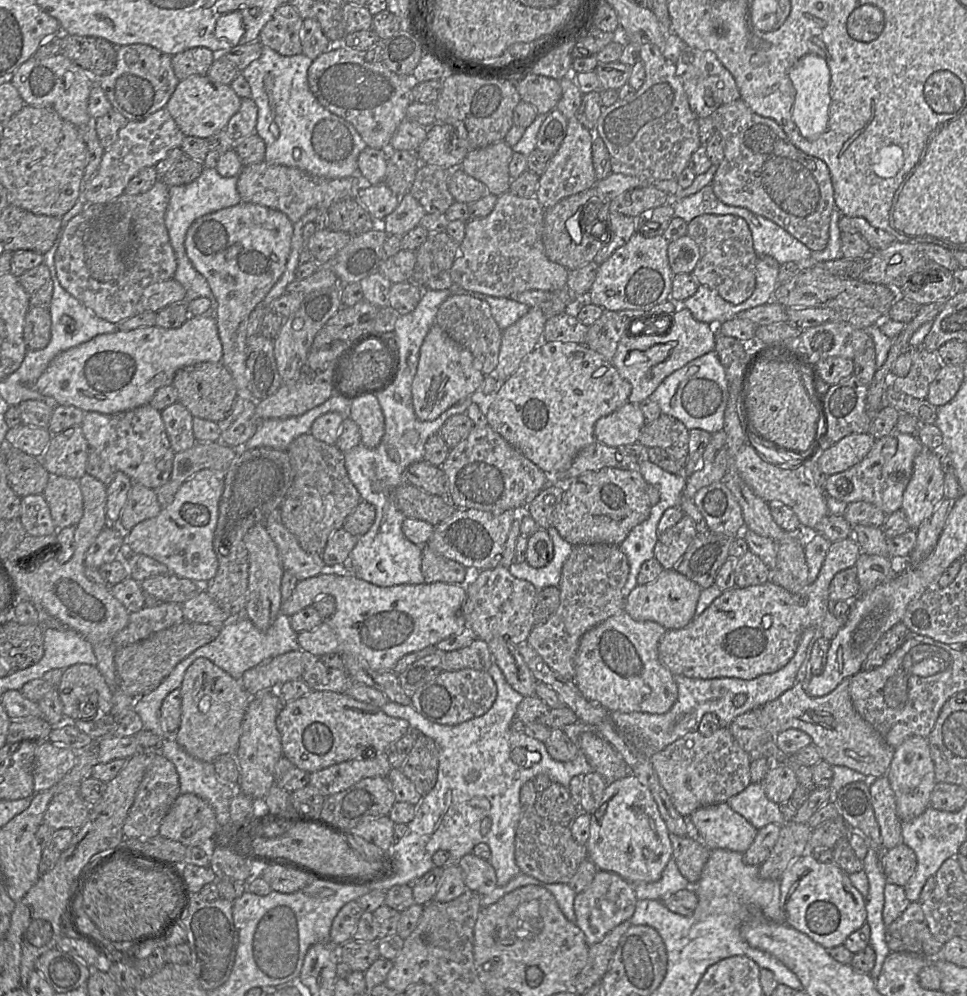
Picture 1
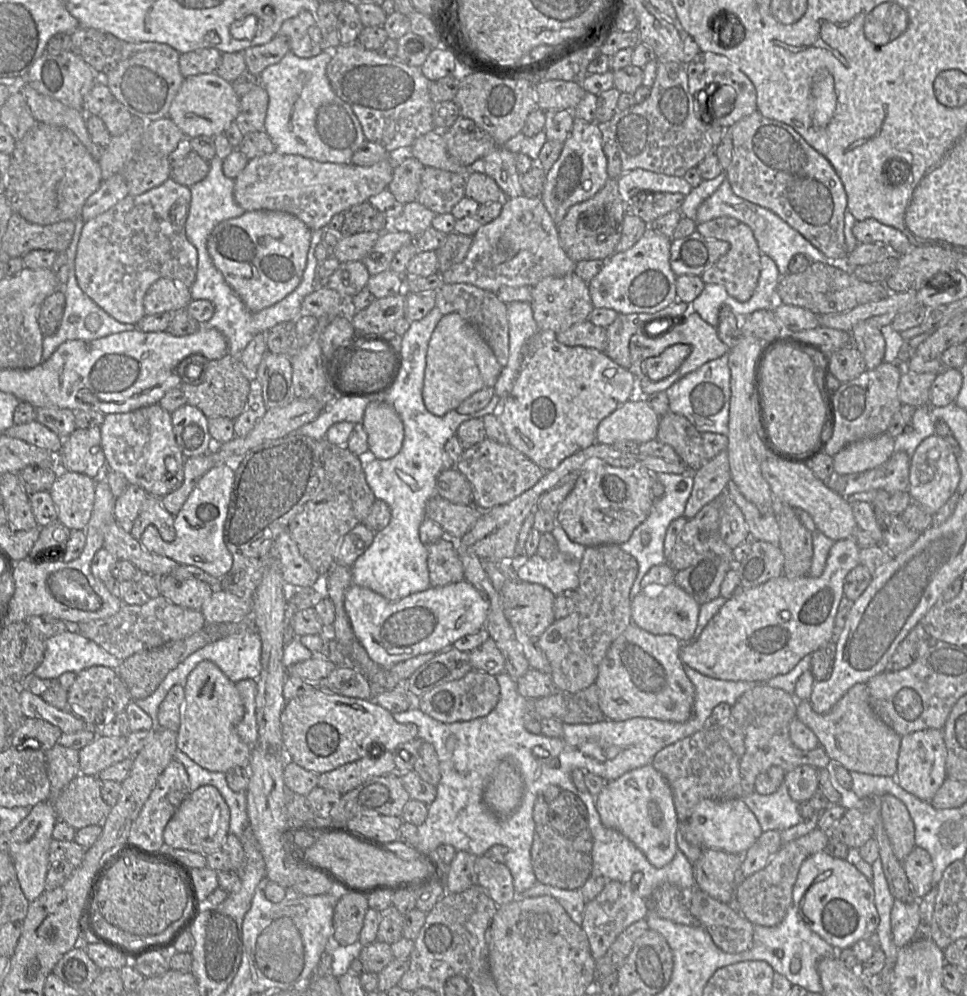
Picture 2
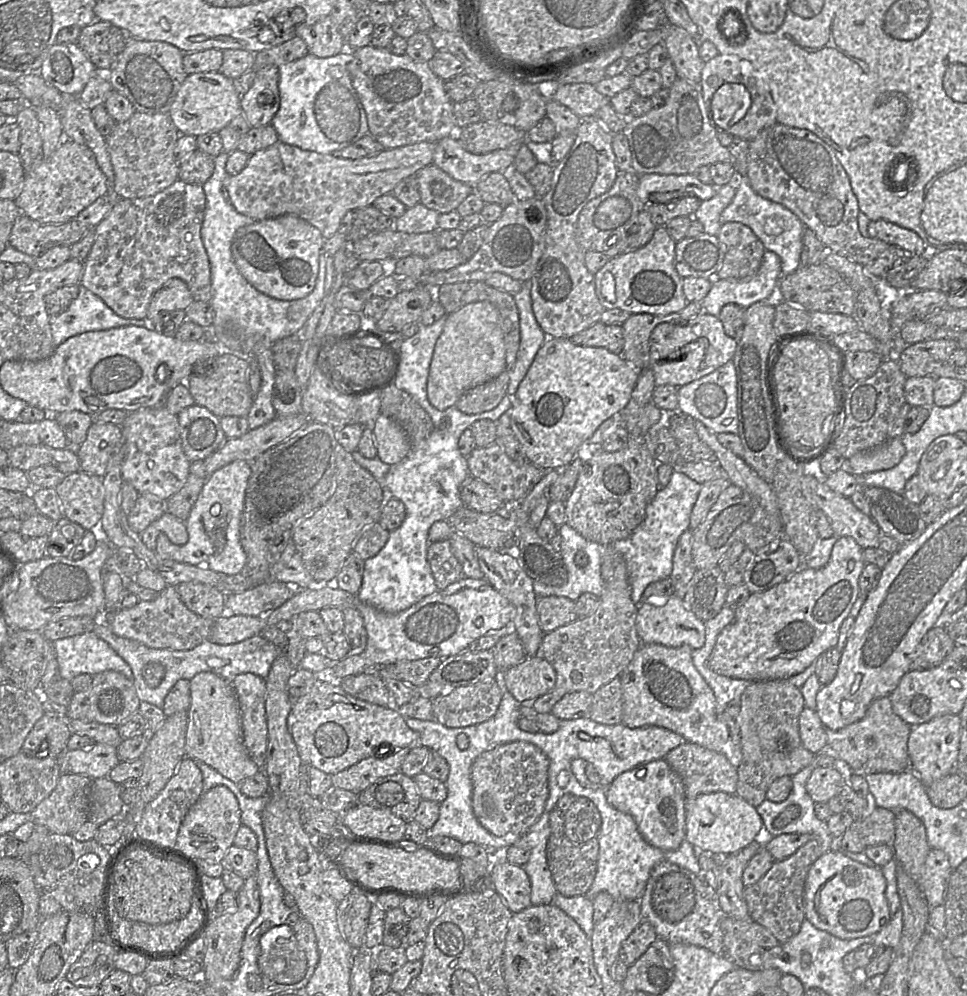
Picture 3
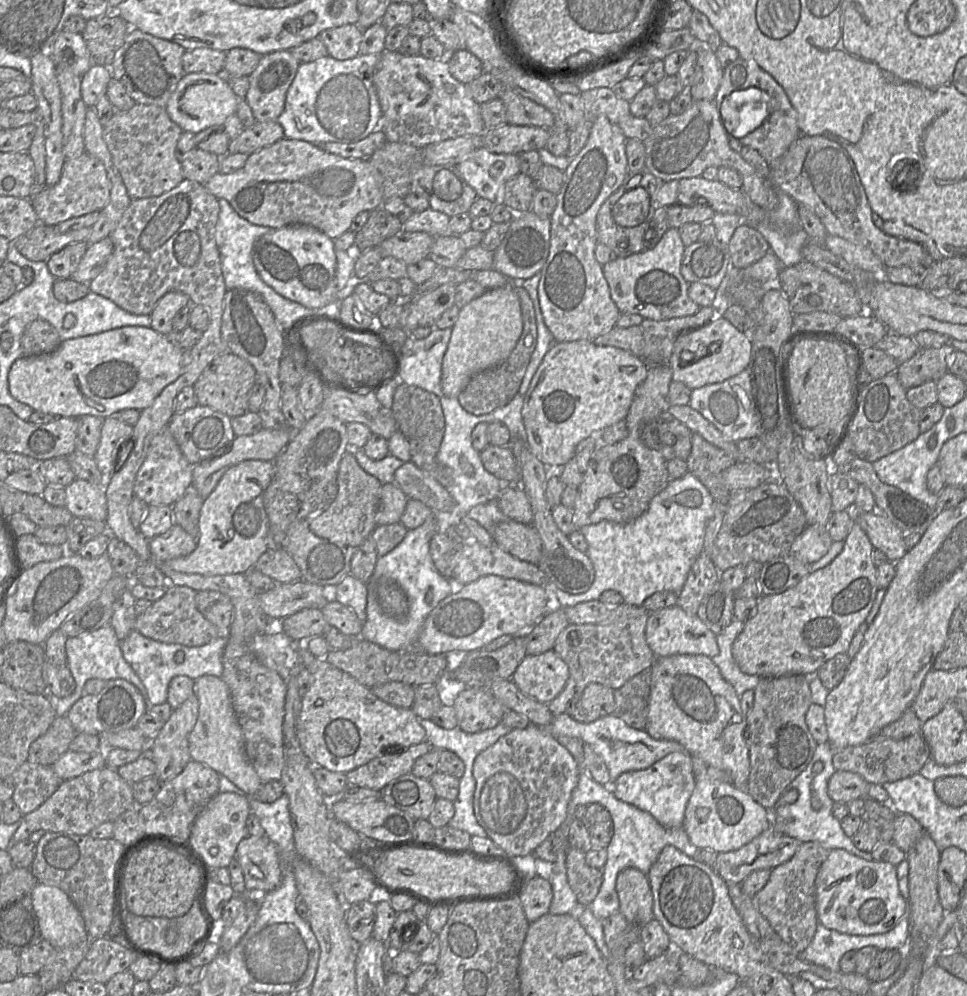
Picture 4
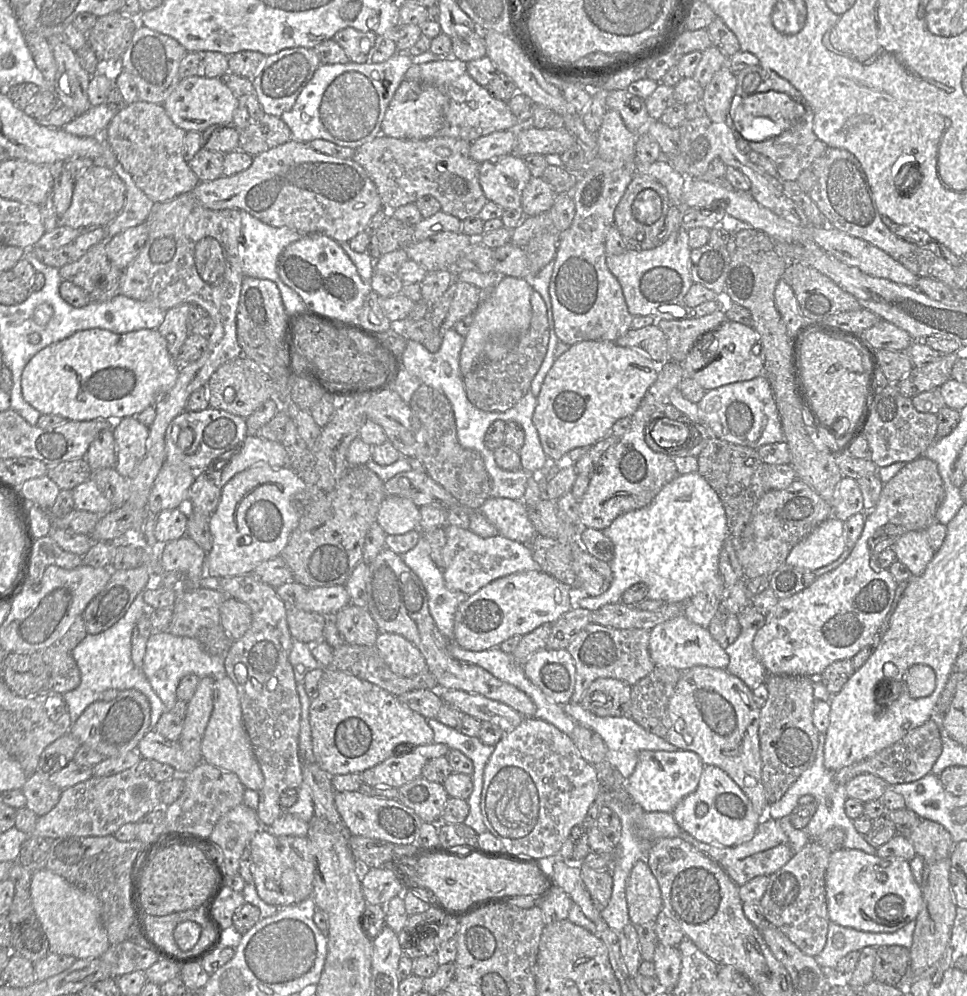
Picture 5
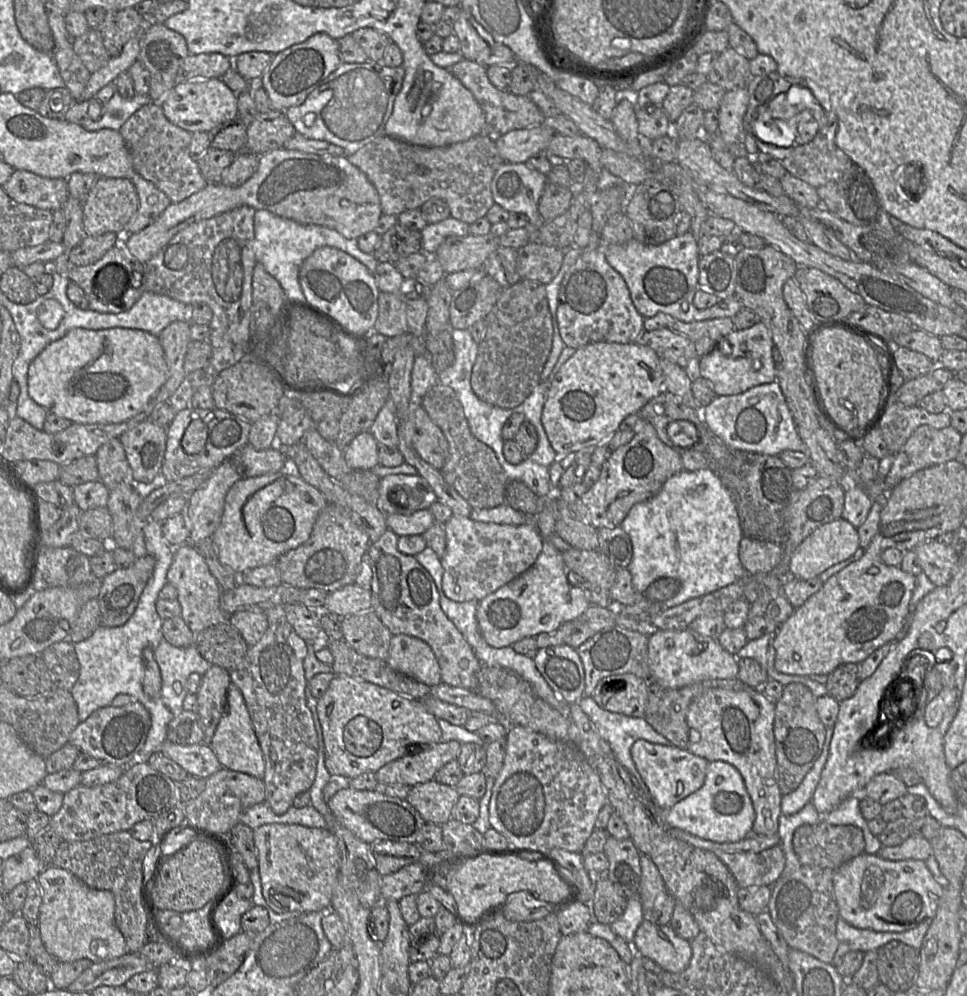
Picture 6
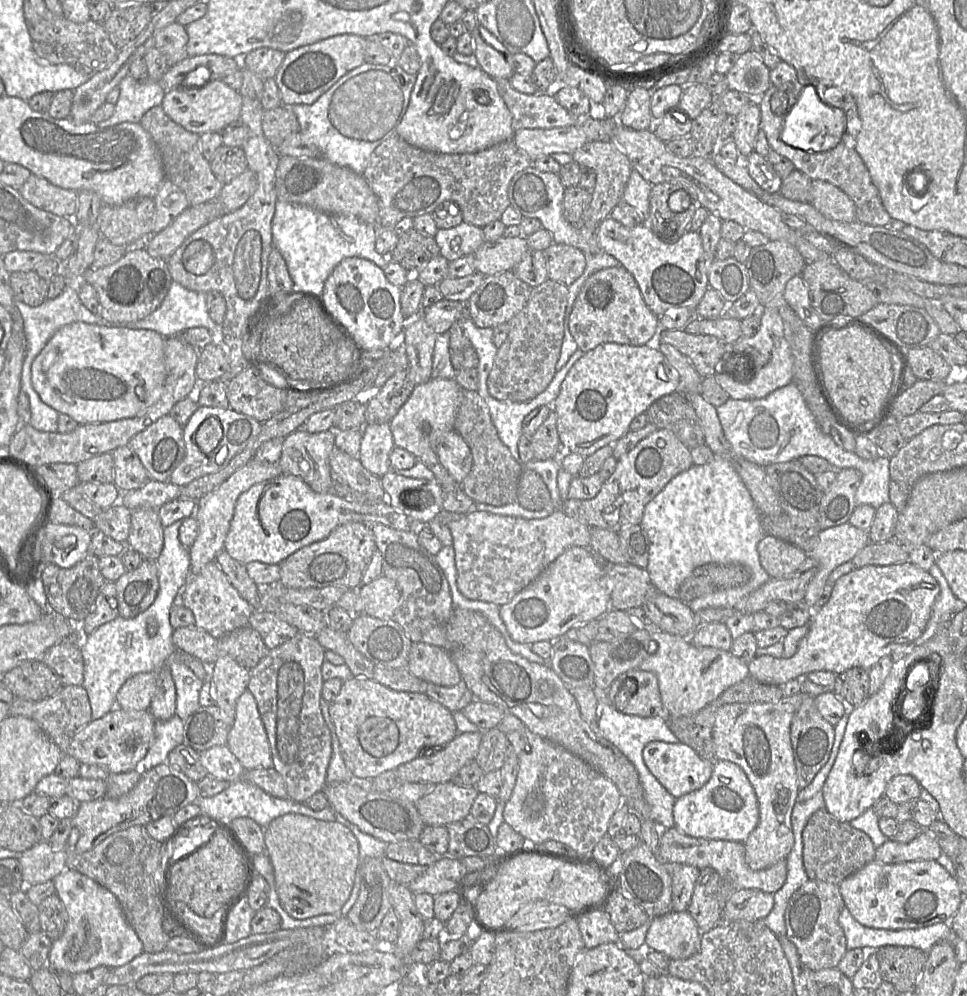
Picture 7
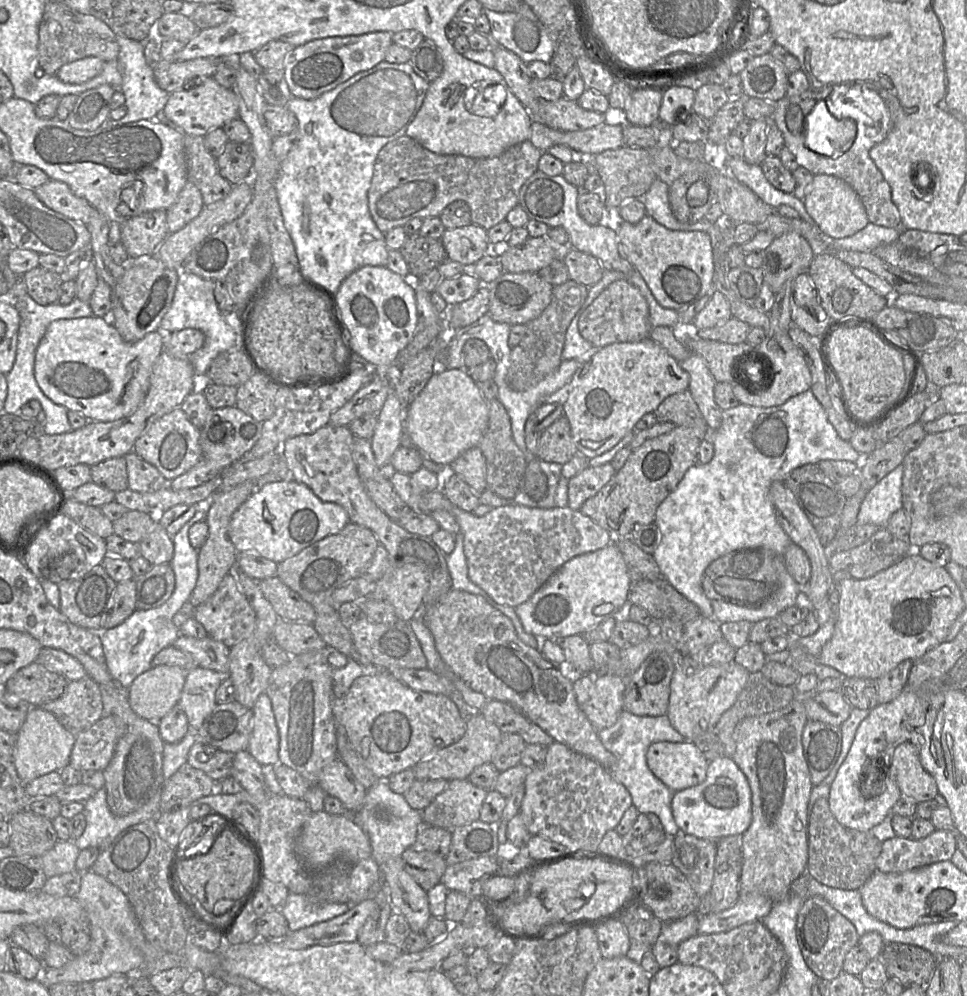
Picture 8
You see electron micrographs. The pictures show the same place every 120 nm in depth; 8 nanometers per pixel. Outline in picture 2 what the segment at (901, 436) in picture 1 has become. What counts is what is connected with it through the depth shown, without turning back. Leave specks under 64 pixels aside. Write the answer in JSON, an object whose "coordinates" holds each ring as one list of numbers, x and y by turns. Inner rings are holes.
{"coordinates":[[894,452,886,462,873,469,845,475,835,473,826,485,844,498,870,490,908,492,910,462,907,453]]}

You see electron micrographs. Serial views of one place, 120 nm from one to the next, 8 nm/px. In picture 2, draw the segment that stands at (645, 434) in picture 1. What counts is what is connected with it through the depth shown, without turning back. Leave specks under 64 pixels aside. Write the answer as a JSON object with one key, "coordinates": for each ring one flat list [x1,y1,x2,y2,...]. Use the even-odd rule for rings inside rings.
{"coordinates":[[668,411,660,417,657,437,660,442,671,446,679,455,681,461,690,469,698,470,707,461,702,433,683,415]]}

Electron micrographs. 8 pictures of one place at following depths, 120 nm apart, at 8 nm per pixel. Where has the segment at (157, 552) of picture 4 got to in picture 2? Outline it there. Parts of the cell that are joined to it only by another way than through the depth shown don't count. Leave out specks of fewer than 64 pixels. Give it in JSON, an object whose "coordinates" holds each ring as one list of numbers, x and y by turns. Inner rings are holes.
{"coordinates":[[151,495,148,496,129,532,135,539,140,541,144,530,149,525,153,525,158,529,164,541,174,541,176,537,174,516,163,507,161,498]]}

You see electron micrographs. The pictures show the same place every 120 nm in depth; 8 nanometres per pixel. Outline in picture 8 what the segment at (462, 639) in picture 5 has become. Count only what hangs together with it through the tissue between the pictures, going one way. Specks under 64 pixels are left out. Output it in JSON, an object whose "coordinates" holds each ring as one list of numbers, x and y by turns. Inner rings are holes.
{"coordinates":[[611,543,599,550,573,557,563,564,526,602,515,607,526,632,549,639,570,635,582,635,585,631,609,619,622,619,622,607,628,603,628,594,633,581,619,548]]}

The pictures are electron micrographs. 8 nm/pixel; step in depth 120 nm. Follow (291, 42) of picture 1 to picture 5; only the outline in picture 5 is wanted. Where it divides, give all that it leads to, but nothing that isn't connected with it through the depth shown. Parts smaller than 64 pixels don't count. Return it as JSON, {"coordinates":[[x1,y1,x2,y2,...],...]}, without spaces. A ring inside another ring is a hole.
{"coordinates":[[352,27,338,31,334,39,354,63,370,61,377,35,372,32,363,32]]}

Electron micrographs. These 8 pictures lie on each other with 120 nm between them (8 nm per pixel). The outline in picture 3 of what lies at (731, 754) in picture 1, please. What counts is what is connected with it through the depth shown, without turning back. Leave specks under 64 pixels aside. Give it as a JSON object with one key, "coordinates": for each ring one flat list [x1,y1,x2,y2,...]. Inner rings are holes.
{"coordinates":[[686,741,676,748,670,750,664,759,681,777,684,783,686,810,687,803,693,801,701,794,714,792,736,794,738,783,737,768,735,768,722,753]]}

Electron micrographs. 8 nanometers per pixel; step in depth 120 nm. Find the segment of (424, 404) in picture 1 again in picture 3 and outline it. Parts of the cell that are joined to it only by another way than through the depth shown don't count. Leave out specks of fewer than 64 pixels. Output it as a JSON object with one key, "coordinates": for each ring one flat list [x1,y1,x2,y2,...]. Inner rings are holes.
{"coordinates":[[479,301,448,314,436,341,431,360,427,397,438,410,455,406,468,390,499,376,506,369,506,349,498,309,488,301]]}

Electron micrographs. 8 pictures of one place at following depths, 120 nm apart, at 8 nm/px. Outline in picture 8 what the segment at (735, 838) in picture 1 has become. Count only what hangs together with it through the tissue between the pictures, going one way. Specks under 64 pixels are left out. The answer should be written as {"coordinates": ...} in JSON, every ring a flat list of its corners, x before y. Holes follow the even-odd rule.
{"coordinates":[[730,757,709,762,705,780,674,792,672,814,680,833,708,840,742,835,752,820,752,796,746,776]]}

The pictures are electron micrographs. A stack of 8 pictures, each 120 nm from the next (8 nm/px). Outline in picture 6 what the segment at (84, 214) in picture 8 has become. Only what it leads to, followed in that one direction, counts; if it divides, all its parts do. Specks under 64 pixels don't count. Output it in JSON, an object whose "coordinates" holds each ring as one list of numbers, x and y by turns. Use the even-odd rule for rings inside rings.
{"coordinates":[[14,169,1,187,16,202,50,211,61,210,69,197,66,179,46,178,26,170]]}

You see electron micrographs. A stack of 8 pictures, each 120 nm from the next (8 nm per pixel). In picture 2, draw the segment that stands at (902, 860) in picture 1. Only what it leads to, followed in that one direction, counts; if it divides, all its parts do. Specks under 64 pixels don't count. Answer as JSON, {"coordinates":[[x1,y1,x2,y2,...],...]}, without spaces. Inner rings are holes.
{"coordinates":[[916,846,902,861,902,866,915,898,923,898,934,887,934,865,929,852]]}

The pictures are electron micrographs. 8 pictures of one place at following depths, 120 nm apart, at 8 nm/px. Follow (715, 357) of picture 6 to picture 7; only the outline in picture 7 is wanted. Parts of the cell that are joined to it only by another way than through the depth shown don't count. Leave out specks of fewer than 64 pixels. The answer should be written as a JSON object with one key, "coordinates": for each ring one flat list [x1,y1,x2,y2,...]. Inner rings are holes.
{"coordinates":[[762,308,758,314,760,316,760,329,753,337,742,336,739,340,731,345,731,352,727,353,721,362,717,372,714,375,715,381,735,400,754,400,762,399,773,391,793,383,793,355,787,340,784,337,783,322,774,308]]}

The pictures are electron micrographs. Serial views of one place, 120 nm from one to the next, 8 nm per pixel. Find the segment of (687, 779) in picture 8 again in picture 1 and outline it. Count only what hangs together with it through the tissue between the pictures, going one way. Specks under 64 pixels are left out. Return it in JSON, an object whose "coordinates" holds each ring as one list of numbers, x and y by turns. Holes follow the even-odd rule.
{"coordinates":[[631,773,607,785,599,807,591,814,590,835,585,844,587,859,596,865,598,871,614,872,631,884,654,882,661,878,668,861,673,856,669,835,670,832,650,790]]}

